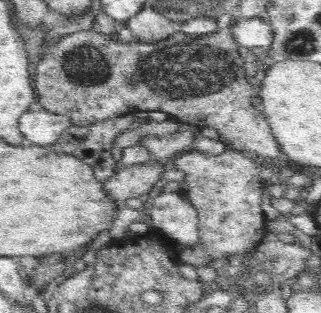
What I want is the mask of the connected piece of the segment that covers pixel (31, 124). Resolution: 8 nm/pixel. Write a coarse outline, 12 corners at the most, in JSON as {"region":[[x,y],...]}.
{"region":[[36,106],[19,131],[33,145],[50,146],[71,120]]}

